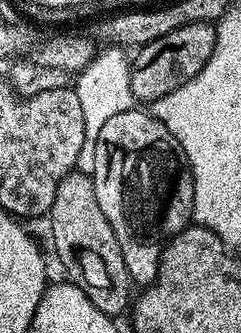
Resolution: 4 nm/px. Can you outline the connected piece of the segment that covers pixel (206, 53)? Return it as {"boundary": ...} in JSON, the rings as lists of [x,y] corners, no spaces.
{"boundary":[[[191,23],[182,25],[182,29],[174,29],[174,33],[166,33],[166,37],[158,37],[158,41],[150,41],[135,52],[130,63],[130,85],[132,98],[151,105],[157,99],[166,97],[174,89],[186,85],[210,61],[214,53],[216,28],[212,23]]]}

